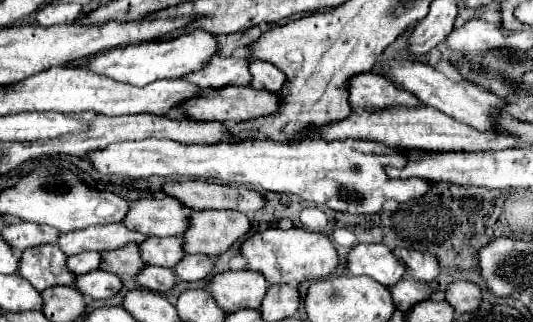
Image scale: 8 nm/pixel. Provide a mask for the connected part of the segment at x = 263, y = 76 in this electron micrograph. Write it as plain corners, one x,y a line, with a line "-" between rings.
253,61
249,65
251,69
251,87
255,89
267,89
271,93
279,93
285,85
285,77
279,69
275,69
275,65
267,63
267,61

